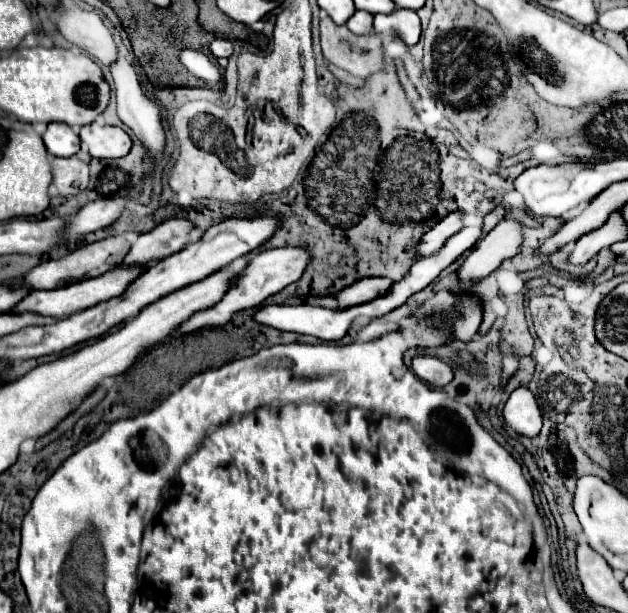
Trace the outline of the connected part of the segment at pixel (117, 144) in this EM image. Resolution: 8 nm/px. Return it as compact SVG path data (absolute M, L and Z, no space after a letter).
M96 122L80 128L80 140L94 158L122 158L130 152L132 140L118 126L100 126Z

